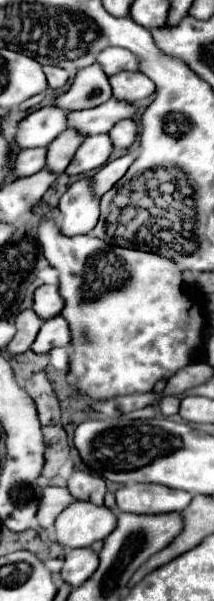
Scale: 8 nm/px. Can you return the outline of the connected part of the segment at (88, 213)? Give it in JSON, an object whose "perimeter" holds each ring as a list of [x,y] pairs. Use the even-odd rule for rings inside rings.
{"perimeter":[[[82,177],[70,185],[70,189],[60,199],[60,213],[62,223],[60,229],[64,235],[82,235],[90,233],[100,215],[100,197],[94,195],[92,177]]]}

